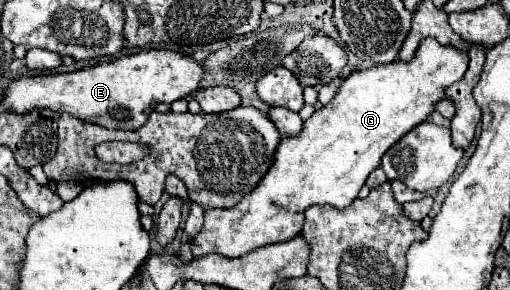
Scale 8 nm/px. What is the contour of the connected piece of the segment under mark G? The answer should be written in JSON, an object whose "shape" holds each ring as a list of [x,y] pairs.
{"shape":[[[423,39],[413,61],[393,61],[391,65],[377,65],[371,69],[351,73],[339,87],[333,103],[315,111],[303,125],[299,137],[281,139],[275,151],[275,165],[267,171],[267,177],[247,195],[239,205],[231,209],[207,209],[205,225],[191,241],[193,257],[207,253],[219,253],[225,257],[241,257],[253,249],[271,243],[291,241],[301,233],[303,211],[311,205],[331,205],[337,209],[349,207],[363,187],[373,169],[379,167],[383,153],[399,141],[415,125],[423,123],[435,109],[435,101],[443,99],[443,89],[459,81],[467,71],[467,55],[455,47],[439,45],[435,39]]]}

